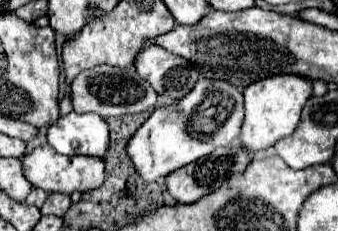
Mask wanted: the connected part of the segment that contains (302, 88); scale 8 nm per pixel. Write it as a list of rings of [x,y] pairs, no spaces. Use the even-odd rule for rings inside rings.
[[[272,74],[266,80],[262,78],[246,86],[244,90],[246,118],[240,134],[242,146],[250,152],[256,152],[274,146],[280,138],[292,134],[298,126],[300,112],[310,96],[312,96],[312,82],[310,78],[302,78],[300,74]]]

